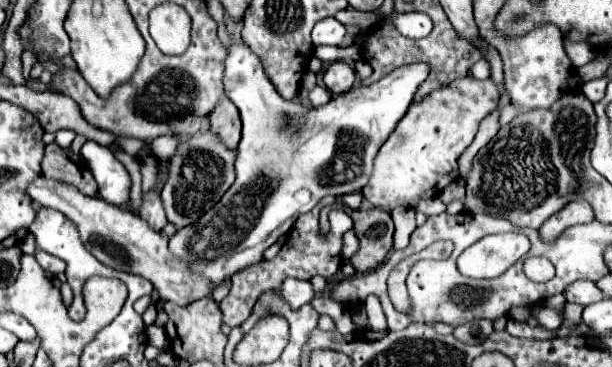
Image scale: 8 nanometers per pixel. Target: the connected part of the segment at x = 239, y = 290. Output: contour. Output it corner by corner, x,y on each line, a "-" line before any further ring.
324,197
324,201
316,203
312,213
300,215
298,221
294,223
290,235
288,235
288,241
284,243
284,247
280,249
280,253
274,259
262,261
258,265
252,265
252,267
244,269
244,271
240,271
240,273
236,273
232,277
230,293
224,297
222,303
219,303
220,311
222,311
222,321
228,327
242,325
242,321
248,319
248,315
252,311
252,305
256,303
260,293
264,293
268,289
278,289
286,277
310,279
314,275
320,275
320,277
328,279
340,269
342,235
348,229
352,229
352,219
344,211
332,211
330,213
330,231
326,235
322,235
320,233
320,225
318,225
318,213
320,213
322,207
326,207
330,203
334,203
334,197

